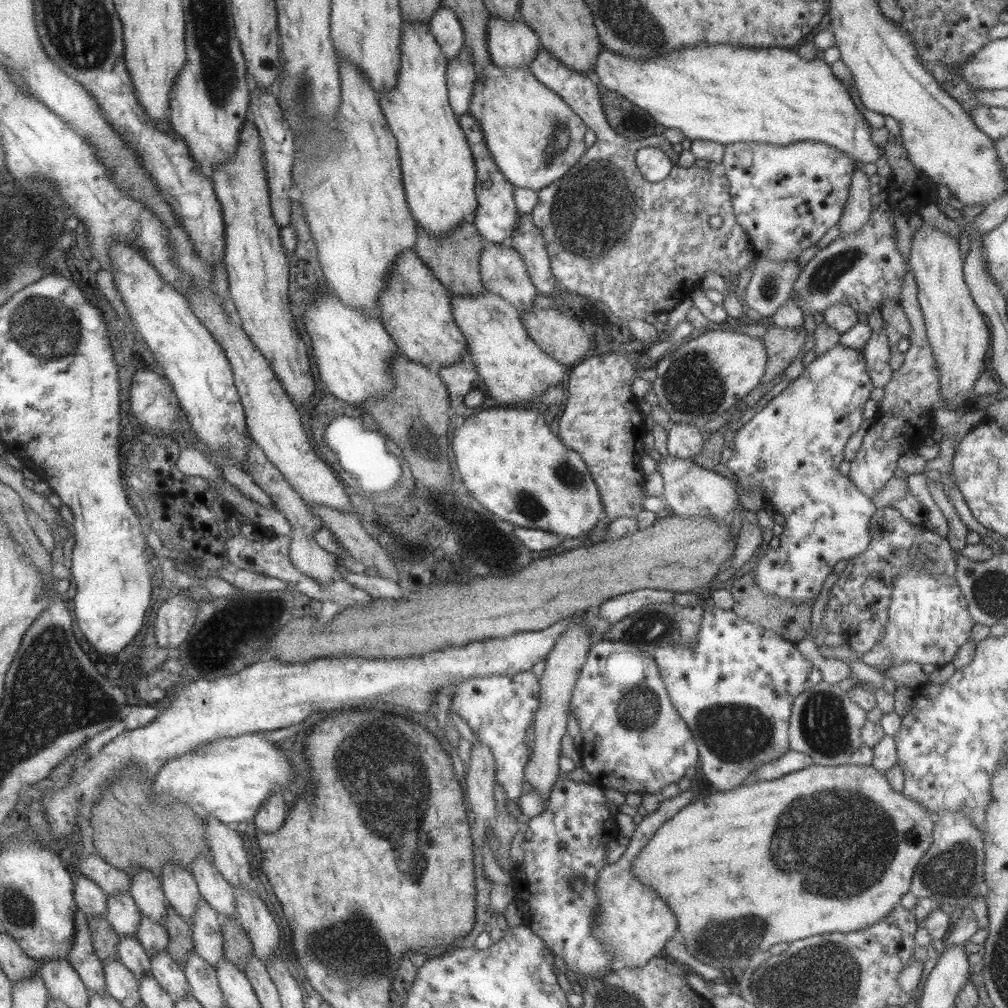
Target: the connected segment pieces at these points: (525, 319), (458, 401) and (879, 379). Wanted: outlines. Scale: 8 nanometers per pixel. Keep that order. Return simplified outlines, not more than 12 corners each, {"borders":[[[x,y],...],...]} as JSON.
{"borders":[[[530,309],[519,318],[535,344],[572,367],[589,336],[560,309]],[[470,360],[438,368],[456,416],[467,418],[497,405],[484,396],[478,407],[467,408],[469,390],[485,392],[485,383]],[[886,326],[871,333],[861,349],[874,387],[891,380]]]}

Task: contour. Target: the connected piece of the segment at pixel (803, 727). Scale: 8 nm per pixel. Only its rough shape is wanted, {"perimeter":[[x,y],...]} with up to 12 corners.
{"perimeter":[[821,680],[793,698],[789,749],[848,764],[867,711]]}

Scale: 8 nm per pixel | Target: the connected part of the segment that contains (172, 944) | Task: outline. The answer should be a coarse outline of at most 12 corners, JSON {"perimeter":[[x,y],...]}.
{"perimeter":[[167,904],[166,952],[182,967],[193,950],[192,931]]}

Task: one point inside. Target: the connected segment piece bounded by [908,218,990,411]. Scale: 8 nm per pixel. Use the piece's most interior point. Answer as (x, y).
(957, 334)

